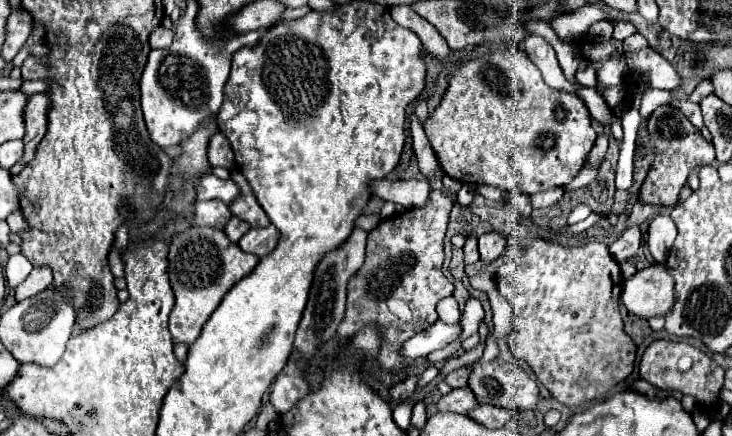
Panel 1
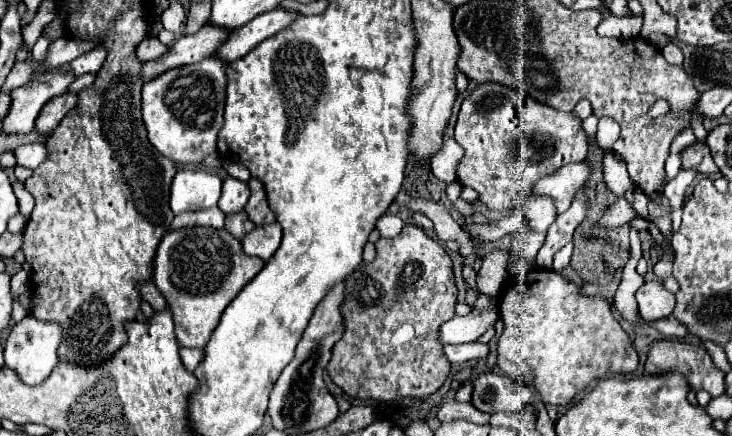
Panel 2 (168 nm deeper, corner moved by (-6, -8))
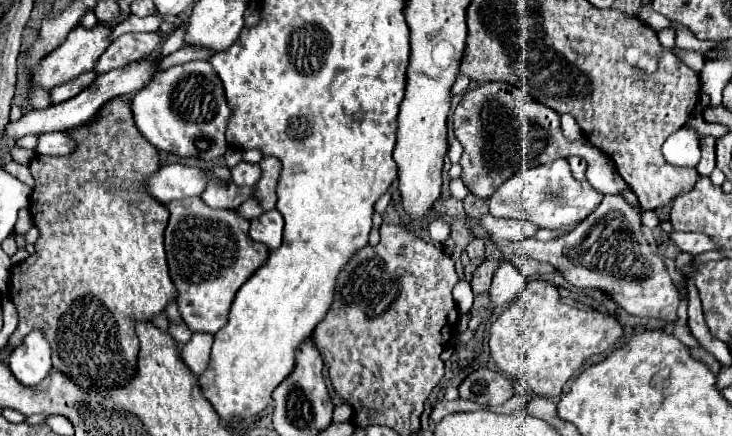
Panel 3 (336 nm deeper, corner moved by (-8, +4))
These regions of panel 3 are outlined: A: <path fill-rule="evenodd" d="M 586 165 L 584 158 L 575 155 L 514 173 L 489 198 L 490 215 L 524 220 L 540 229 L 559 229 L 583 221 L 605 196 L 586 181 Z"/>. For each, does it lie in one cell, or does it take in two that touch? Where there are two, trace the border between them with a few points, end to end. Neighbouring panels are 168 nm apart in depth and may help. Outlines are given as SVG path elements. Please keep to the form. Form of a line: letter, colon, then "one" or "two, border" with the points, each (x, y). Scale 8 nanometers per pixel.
A: two, border (567, 159), (571, 174), (576, 179), (585, 181)

